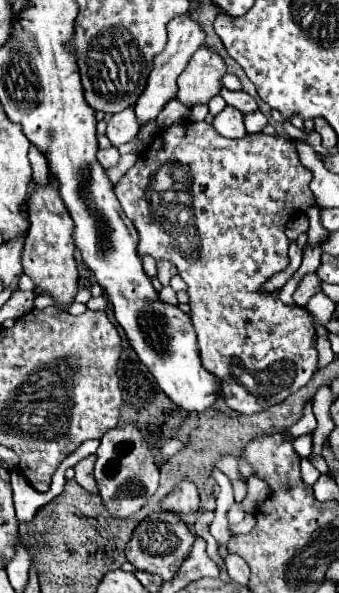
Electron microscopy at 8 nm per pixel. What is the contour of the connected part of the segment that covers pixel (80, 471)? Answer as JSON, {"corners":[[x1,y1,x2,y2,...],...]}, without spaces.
{"corners":[[90,454,88,458,80,460,76,466,74,466,74,472,78,478,78,484,82,484,86,490,92,490,92,492,98,492,96,490,96,482,94,482,94,462,96,462,96,456]]}

